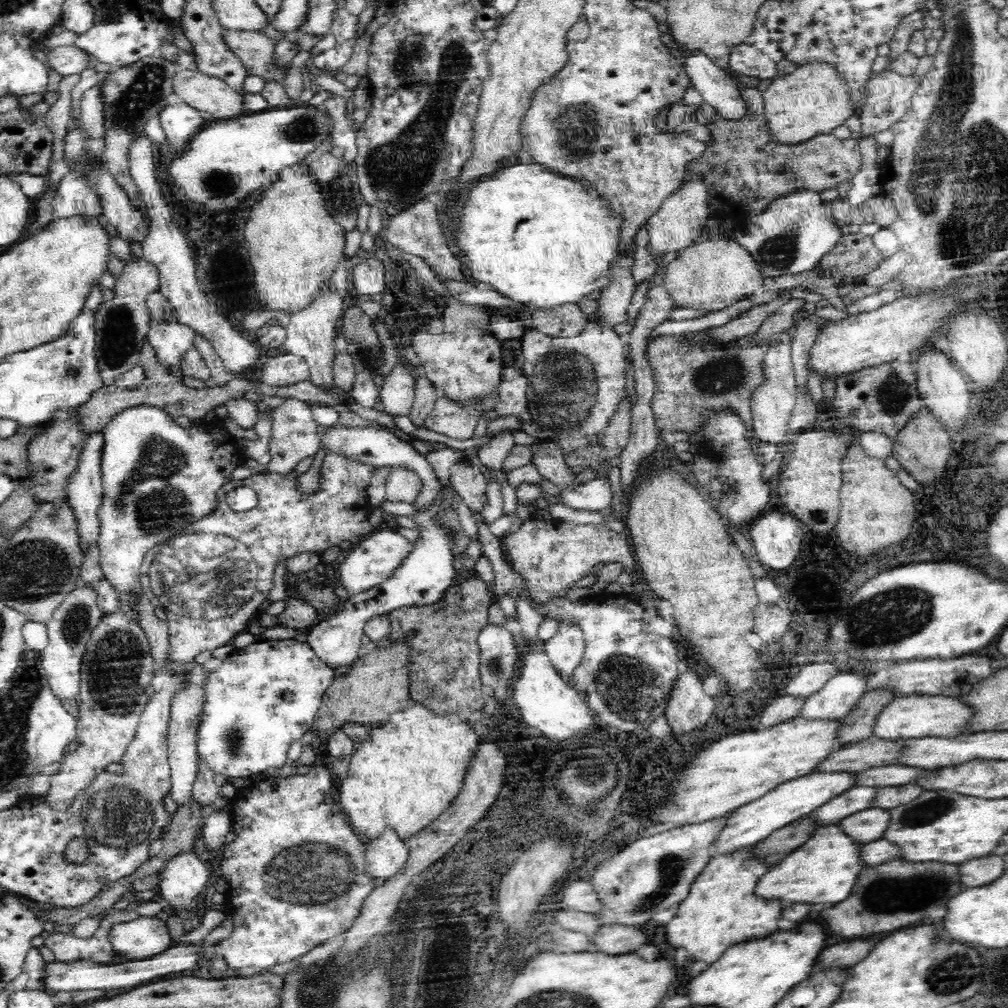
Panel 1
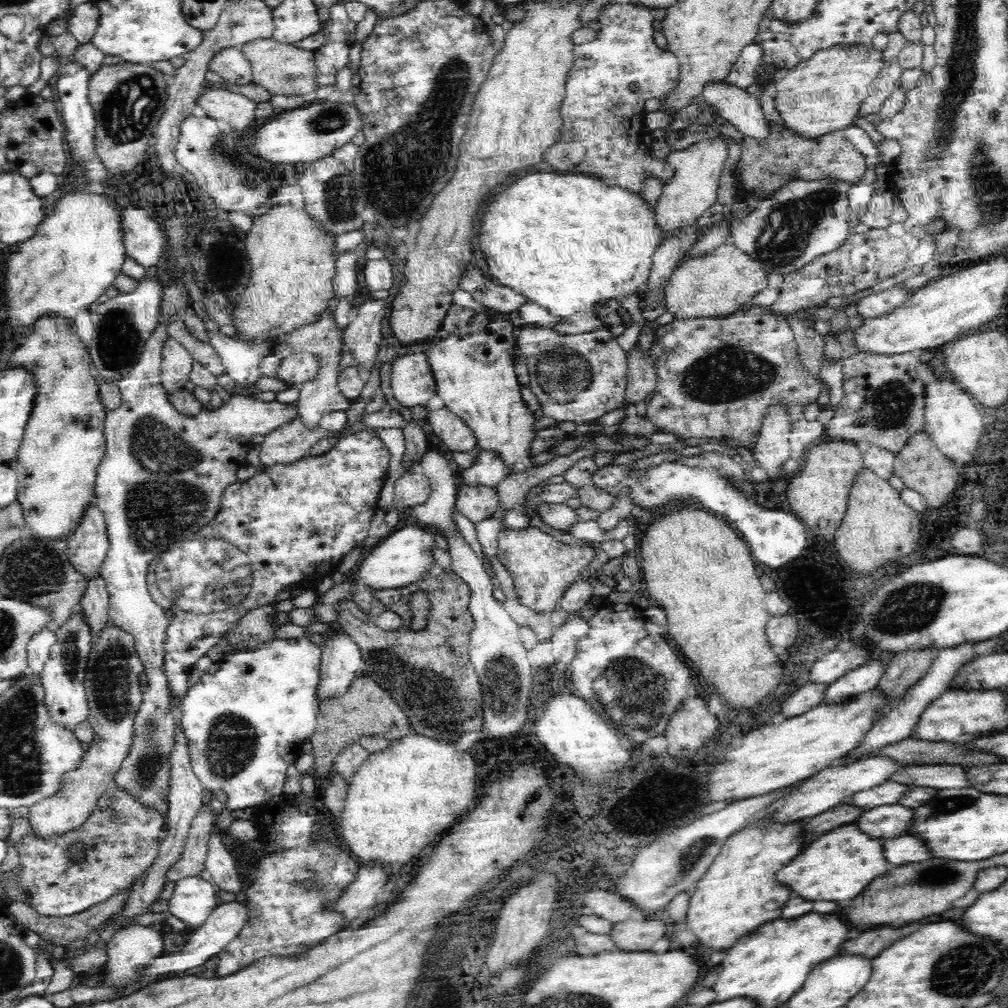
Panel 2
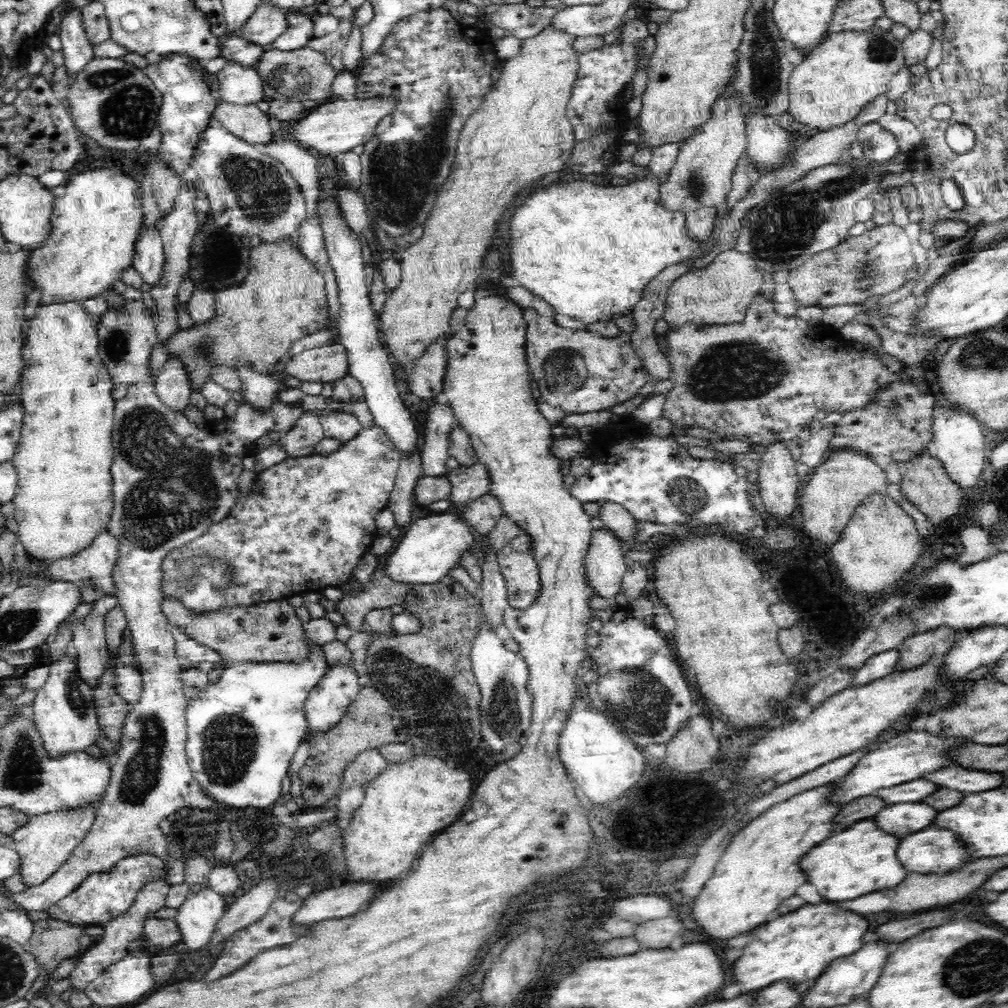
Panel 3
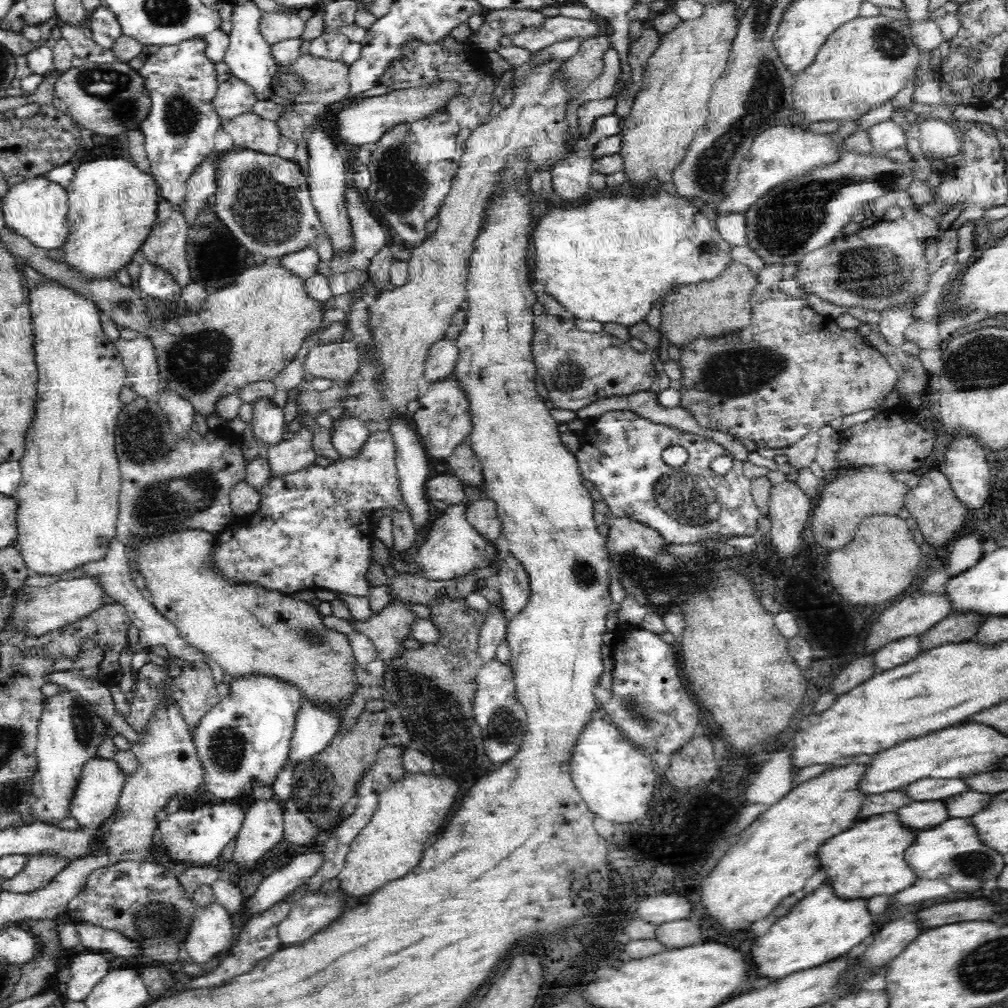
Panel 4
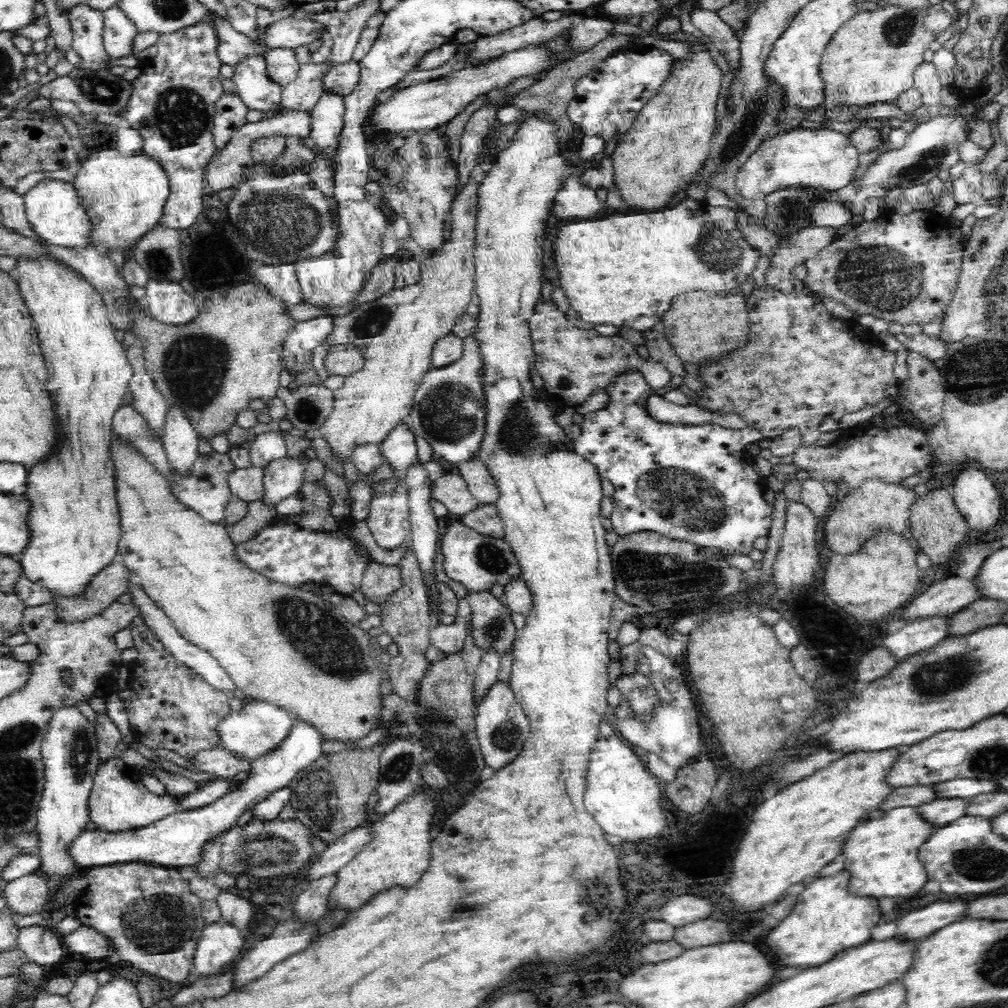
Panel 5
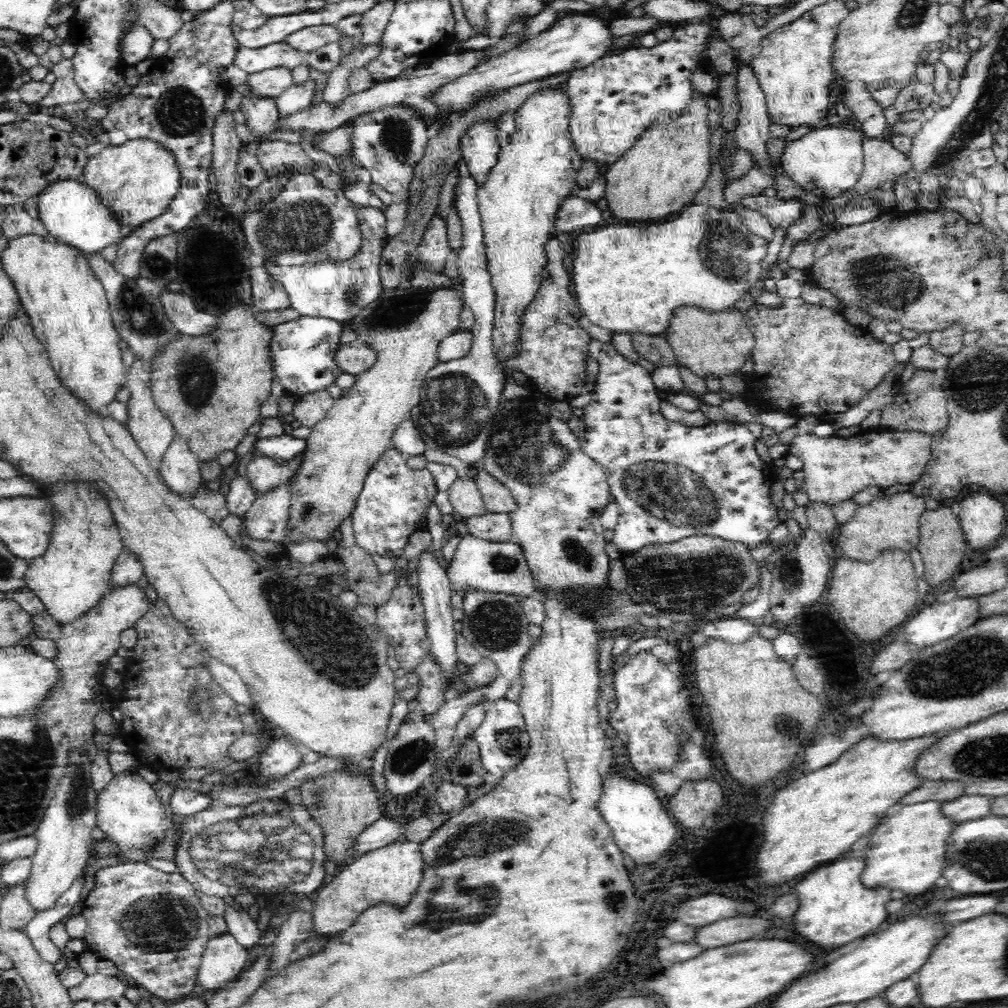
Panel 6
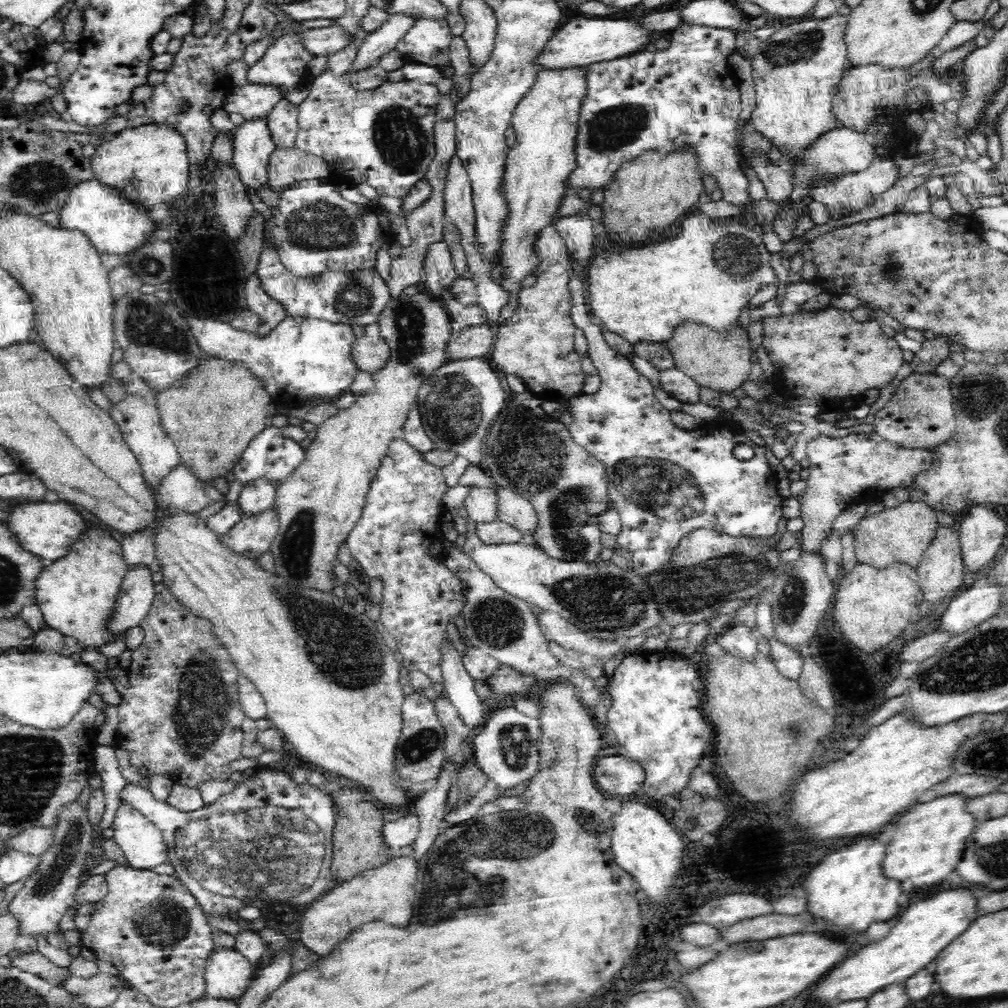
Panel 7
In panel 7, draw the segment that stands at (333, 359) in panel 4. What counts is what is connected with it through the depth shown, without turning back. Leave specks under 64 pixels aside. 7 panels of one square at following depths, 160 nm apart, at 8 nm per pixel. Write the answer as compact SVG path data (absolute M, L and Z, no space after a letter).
M379 334L376 338L364 336L353 341L349 354L358 371L376 372L389 358L388 343Z

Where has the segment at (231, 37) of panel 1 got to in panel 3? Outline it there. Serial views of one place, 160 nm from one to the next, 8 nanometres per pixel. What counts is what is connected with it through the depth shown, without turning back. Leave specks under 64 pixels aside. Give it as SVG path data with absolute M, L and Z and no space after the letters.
M265 45L260 57L256 60L256 70L264 85L263 100L266 102L314 100L317 103L326 103L336 98L332 93L332 82L336 78L336 71L321 52L309 46L284 51L272 48L271 45Z

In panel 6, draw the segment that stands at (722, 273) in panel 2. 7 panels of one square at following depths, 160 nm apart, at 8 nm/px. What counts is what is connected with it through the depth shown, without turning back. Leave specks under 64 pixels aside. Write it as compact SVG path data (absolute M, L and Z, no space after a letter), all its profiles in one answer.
M682 306L673 312L664 336L674 351L677 362L700 378L719 378L738 372L755 345L755 336L745 323L742 313L732 306L728 310L704 310Z

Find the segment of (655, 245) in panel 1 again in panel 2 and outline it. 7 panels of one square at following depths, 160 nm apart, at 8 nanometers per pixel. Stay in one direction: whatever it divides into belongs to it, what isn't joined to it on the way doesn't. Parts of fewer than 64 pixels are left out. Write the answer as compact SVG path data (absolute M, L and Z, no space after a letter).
M720 134L716 138L704 139L685 150L678 150L669 155L670 164L675 168L675 178L664 186L655 206L657 229L662 233L661 238L664 240L670 235L680 235L696 225L704 211L716 204L720 178L728 158L728 137Z

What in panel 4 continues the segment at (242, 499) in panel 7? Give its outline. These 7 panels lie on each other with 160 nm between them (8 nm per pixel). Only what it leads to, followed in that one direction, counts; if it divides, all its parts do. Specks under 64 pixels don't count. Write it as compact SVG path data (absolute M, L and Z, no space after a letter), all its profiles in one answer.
M260 398L253 405L253 419L251 426L254 438L259 447L267 446L268 449L284 441L284 413L272 399Z

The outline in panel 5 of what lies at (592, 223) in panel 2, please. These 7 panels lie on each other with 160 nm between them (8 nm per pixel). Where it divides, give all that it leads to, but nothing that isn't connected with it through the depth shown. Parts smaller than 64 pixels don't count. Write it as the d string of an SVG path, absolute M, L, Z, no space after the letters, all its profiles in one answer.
M690 197L660 212L638 211L630 214L608 214L602 218L572 220L558 228L556 266L560 272L560 286L564 288L570 309L580 313L582 320L592 324L612 324L637 331L652 330L672 300L695 291L728 292L748 280L754 272L761 252L744 239L737 224L737 212L724 206L712 206Z

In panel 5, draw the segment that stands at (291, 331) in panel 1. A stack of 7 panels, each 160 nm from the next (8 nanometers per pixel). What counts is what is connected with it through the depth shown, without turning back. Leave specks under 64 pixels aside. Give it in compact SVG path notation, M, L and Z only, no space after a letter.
M287 455L269 461L263 469L264 492L261 499L264 504L269 504L274 510L278 502L297 491L304 476L304 463L305 461L300 461L300 457Z

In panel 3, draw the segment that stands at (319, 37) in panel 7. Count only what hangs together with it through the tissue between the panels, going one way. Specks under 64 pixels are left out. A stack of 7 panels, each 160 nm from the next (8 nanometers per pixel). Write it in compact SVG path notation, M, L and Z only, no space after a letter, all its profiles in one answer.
M263 2L253 10L252 16L241 25L237 36L248 43L264 47L271 45L277 36L284 32L284 10L270 3Z

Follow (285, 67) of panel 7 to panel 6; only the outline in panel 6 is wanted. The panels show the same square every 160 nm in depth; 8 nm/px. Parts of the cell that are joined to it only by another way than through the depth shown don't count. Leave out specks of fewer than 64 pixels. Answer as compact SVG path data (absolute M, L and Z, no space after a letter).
M286 42L268 44L262 48L246 48L244 45L238 45L236 53L233 54L233 64L251 75L274 65L296 68L304 61L304 55L302 51L293 49Z

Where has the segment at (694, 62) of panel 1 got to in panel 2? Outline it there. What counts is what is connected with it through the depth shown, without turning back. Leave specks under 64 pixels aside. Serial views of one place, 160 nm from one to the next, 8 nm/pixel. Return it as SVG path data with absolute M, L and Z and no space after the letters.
M708 82L702 90L702 96L708 104L715 106L718 118L725 118L733 124L744 136L753 136L761 139L769 133L769 121L766 119L757 94L750 94L746 89L722 82Z

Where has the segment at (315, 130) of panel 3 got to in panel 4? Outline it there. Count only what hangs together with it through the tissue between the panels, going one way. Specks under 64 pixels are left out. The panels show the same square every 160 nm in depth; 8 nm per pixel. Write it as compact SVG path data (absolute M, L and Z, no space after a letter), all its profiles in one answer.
M444 82L436 83L428 87L405 88L395 91L391 90L388 94L382 94L382 96L360 98L358 99L358 102L344 106L344 110L338 112L338 114L334 116L334 132L331 132L330 126L329 134L331 134L333 138L338 136L342 142L346 142L348 147L354 147L356 149L363 147L364 144L370 144L370 142L377 142L377 140L380 140L380 136L393 126L400 125L406 121L416 121L417 119L424 120L436 109L445 107L449 98L453 97L456 91L457 84L455 84L455 82Z

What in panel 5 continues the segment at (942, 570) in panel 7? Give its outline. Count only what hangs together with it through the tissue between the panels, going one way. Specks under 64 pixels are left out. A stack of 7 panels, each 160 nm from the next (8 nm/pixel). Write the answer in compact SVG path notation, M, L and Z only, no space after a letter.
M945 486L927 492L925 497L917 497L912 508L909 508L909 526L914 540L918 542L924 554L928 555L933 566L945 565L950 558L954 558L954 552L958 551L958 546L968 534L967 521L954 503L950 490L946 490Z

